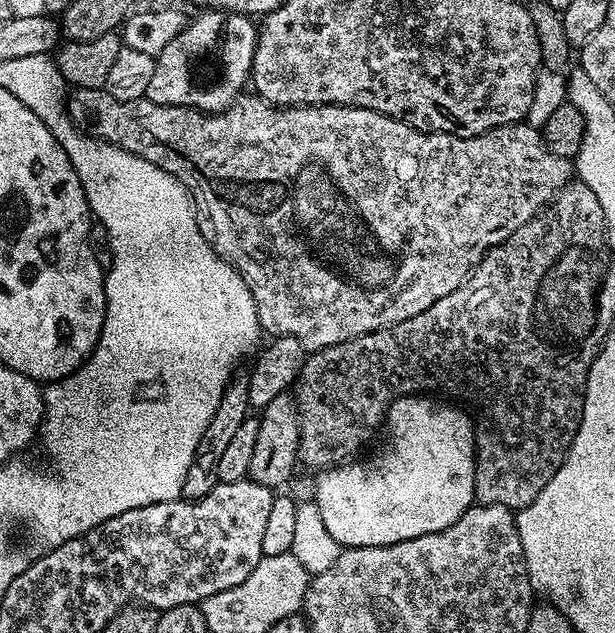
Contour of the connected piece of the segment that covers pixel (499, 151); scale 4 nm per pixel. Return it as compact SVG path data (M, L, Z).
M103 88L75 89L67 97L66 111L69 120L80 131L87 132L95 139L104 140L107 144L116 144L138 158L146 158L146 162L154 162L154 166L166 170L166 174L170 174L187 188L193 205L203 213L200 233L208 239L211 248L214 247L214 230L272 230L276 248L276 280L270 284L268 280L266 284L258 280L258 284L252 282L248 289L256 303L261 329L272 338L298 338L308 354L329 348L338 342L346 342L350 338L358 338L362 334L389 328L391 324L406 322L406 318L414 318L414 314L422 314L422 310L434 306L438 298L446 298L446 294L458 290L460 283L472 275L472 270L480 265L480 259L487 252L506 243L514 230L543 212L574 176L573 161L550 151L541 129L532 128L526 122L498 126L477 136L454 136L451 132L419 132L416 128L403 124L401 120L395 120L381 112L341 104L277 106L258 95L244 94L225 112L209 114L200 112L197 108L156 104L147 98L119 100Z

